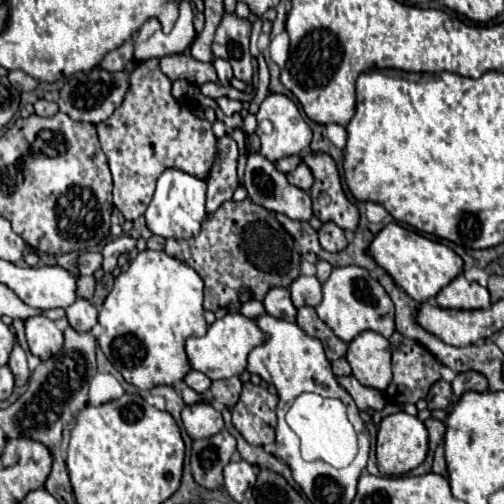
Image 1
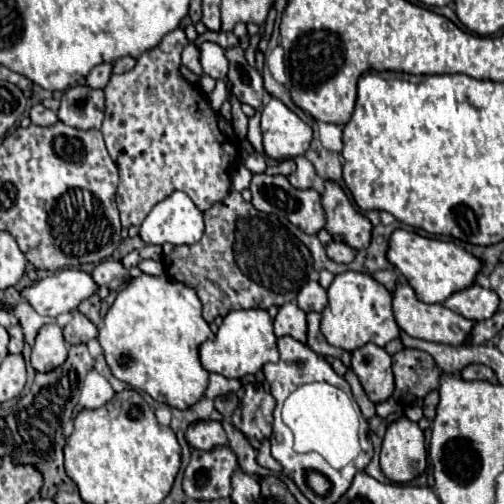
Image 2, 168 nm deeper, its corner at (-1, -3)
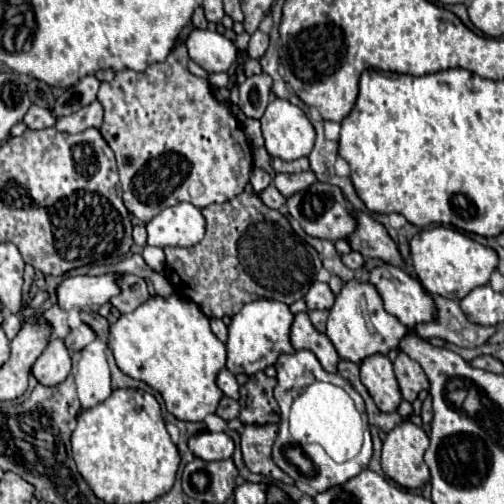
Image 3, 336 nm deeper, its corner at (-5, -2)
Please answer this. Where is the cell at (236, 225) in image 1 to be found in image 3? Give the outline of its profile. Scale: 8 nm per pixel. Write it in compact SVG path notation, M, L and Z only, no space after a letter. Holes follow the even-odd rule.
M242 191L228 203L204 207L202 213L208 223L208 233L204 235L204 239L186 249L164 247L164 253L166 275L172 281L174 291L184 299L192 299L206 317L222 319L224 315L234 315L236 311L240 311L240 307L256 299L274 299L292 305L294 301L302 299L310 285L316 281L316 273L322 267L316 249L302 241L290 227L288 219L280 211L266 207L256 193Z

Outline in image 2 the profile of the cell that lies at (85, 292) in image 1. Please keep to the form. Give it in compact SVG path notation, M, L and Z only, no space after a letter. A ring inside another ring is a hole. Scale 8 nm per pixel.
M98 294L90 296L88 300L84 300L84 302L78 306L78 310L80 310L90 322L94 322L96 326L100 324L100 298L98 298Z

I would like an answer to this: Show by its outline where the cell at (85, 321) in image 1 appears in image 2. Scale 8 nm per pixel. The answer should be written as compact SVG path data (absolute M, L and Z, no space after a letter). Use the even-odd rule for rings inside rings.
M74 312L74 318L68 326L62 328L64 340L68 344L86 344L88 340L98 336L98 328L80 312Z

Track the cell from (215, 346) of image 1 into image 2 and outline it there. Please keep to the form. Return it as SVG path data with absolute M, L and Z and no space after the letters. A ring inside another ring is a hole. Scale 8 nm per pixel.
M248 308L230 312L216 332L216 340L208 340L200 346L200 360L208 372L222 374L226 378L242 378L246 374L256 374L266 362L278 360L276 336L272 328L274 320L268 310Z

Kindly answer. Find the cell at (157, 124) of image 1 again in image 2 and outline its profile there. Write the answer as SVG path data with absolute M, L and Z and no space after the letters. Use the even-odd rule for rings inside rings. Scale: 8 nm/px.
M184 28L172 30L154 50L142 54L132 70L114 74L104 86L106 112L100 130L104 134L104 142L108 144L108 152L120 170L116 202L124 228L140 226L148 212L174 190L186 192L202 212L206 212L212 204L224 200L232 190L230 172L236 166L238 150L234 142L228 142L226 138L226 120L216 114L206 94L180 74L180 54L186 44L188 38Z

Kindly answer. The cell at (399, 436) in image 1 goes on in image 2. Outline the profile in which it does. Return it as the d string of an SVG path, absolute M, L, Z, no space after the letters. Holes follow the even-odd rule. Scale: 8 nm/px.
M400 418L386 428L380 468L388 480L406 484L426 470L426 442L416 422Z

